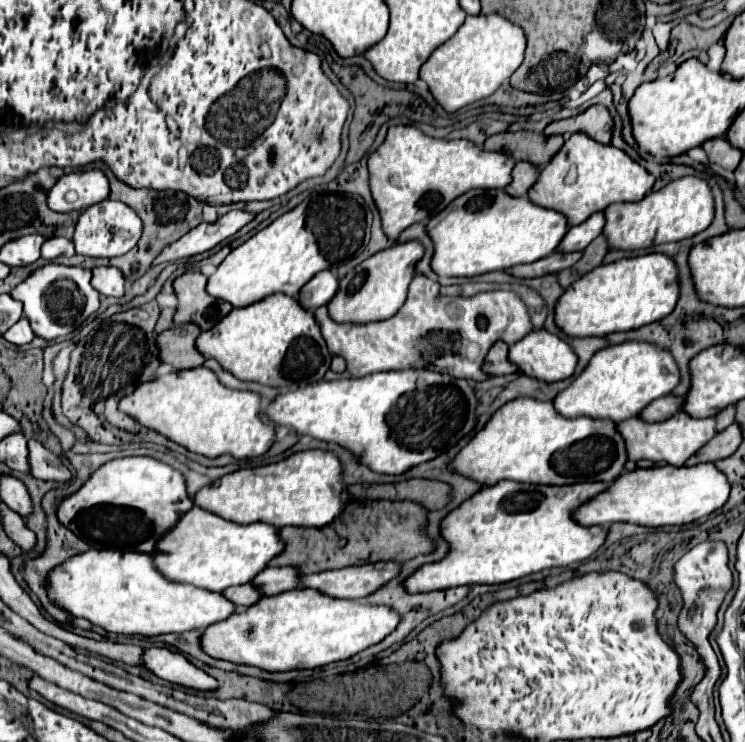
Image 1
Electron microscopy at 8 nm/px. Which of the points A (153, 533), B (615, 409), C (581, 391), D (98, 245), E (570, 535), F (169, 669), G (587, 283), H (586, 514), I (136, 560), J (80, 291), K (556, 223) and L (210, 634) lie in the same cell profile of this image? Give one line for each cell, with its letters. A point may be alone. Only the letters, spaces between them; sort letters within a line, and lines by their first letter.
A
B C
D
E
F
G
H
I
J
K
L

